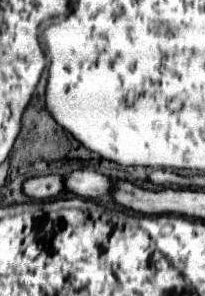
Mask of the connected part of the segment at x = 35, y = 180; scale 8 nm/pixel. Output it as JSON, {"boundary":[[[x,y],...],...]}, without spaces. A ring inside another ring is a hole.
{"boundary":[[[44,175],[32,177],[24,183],[24,193],[34,199],[48,199],[58,197],[64,193],[64,177],[62,175]]]}

